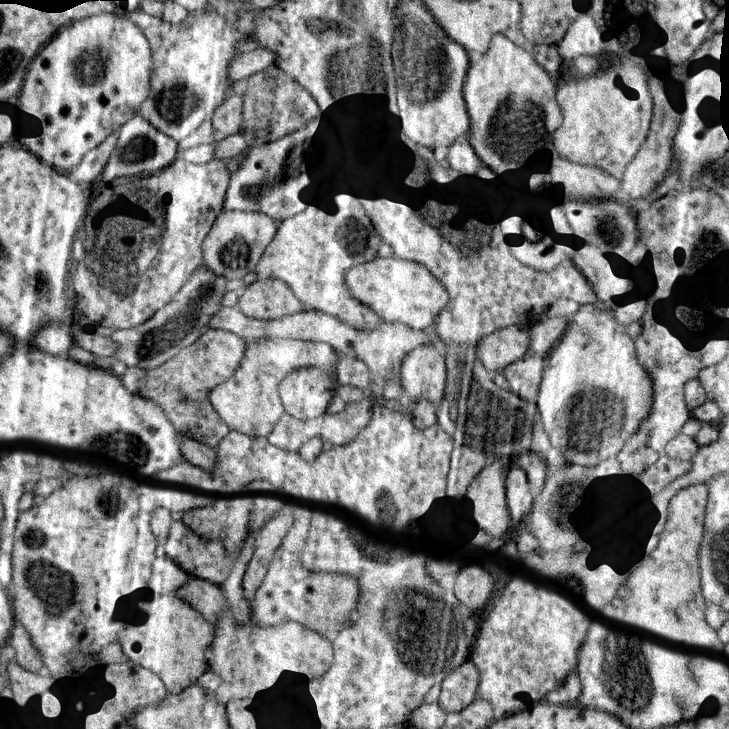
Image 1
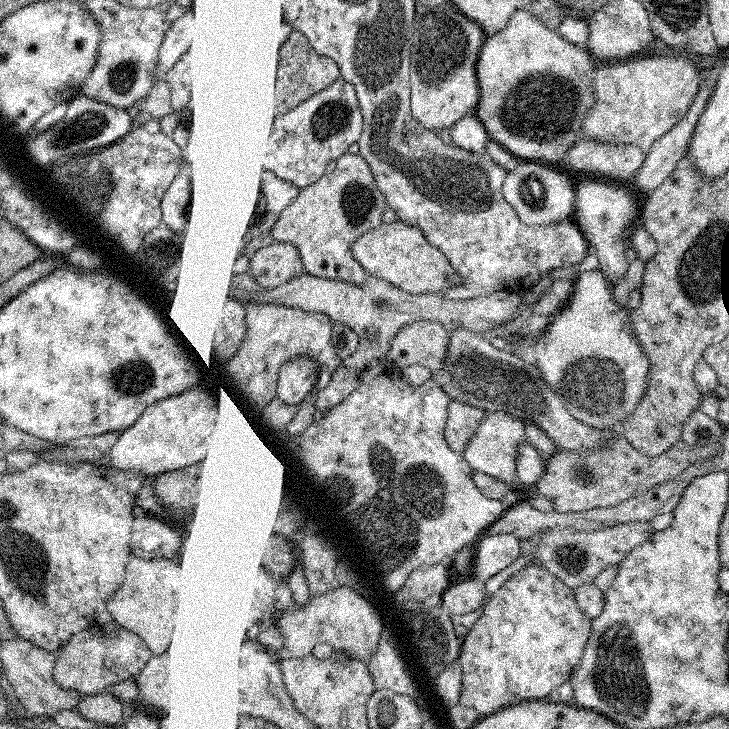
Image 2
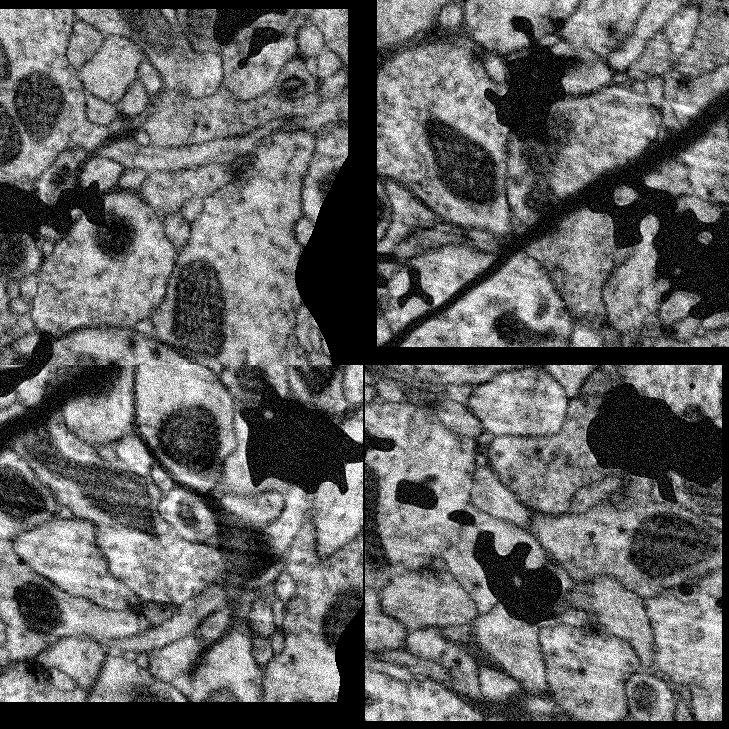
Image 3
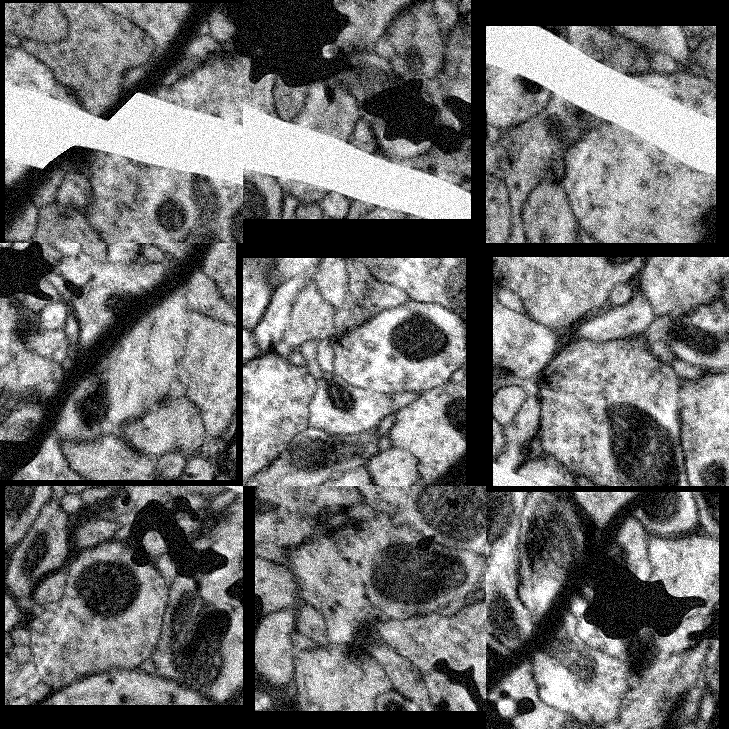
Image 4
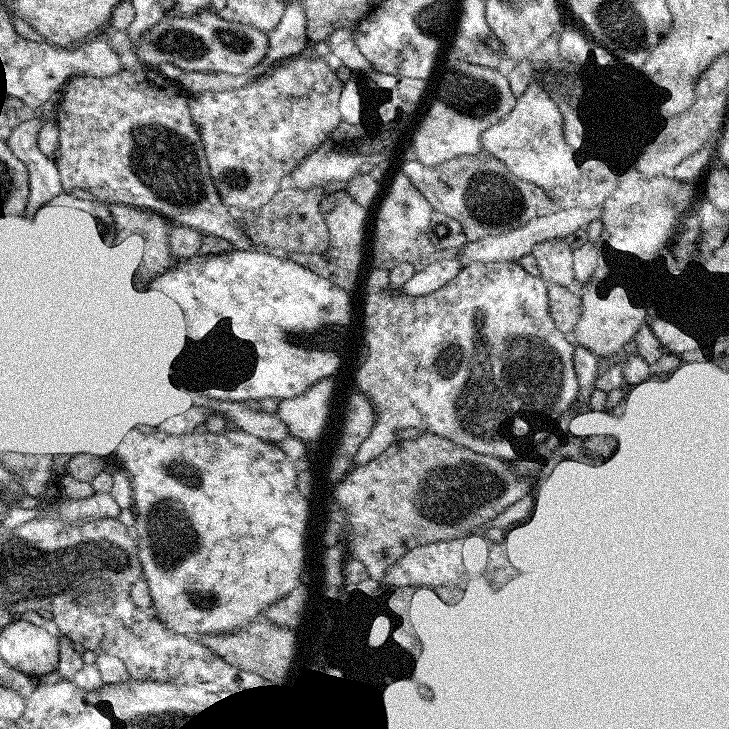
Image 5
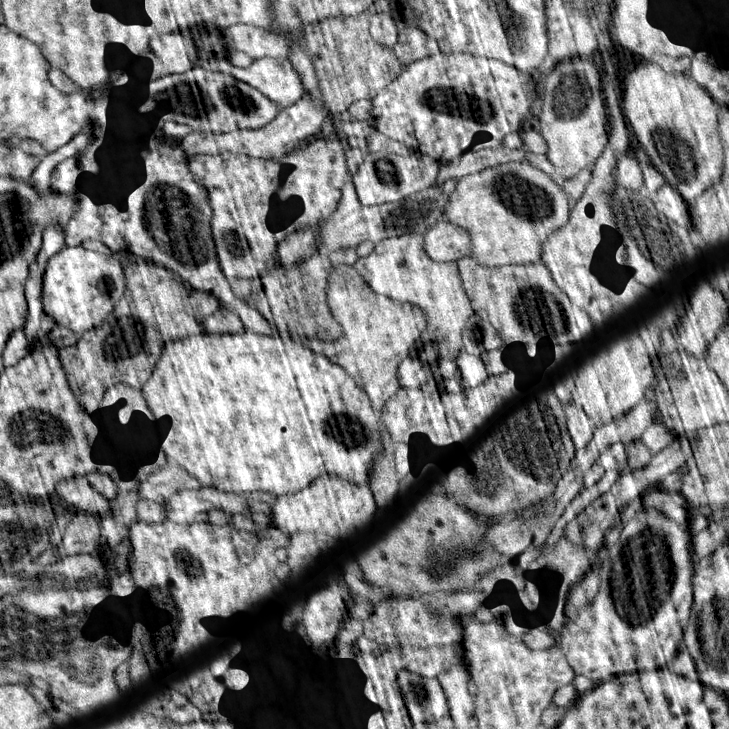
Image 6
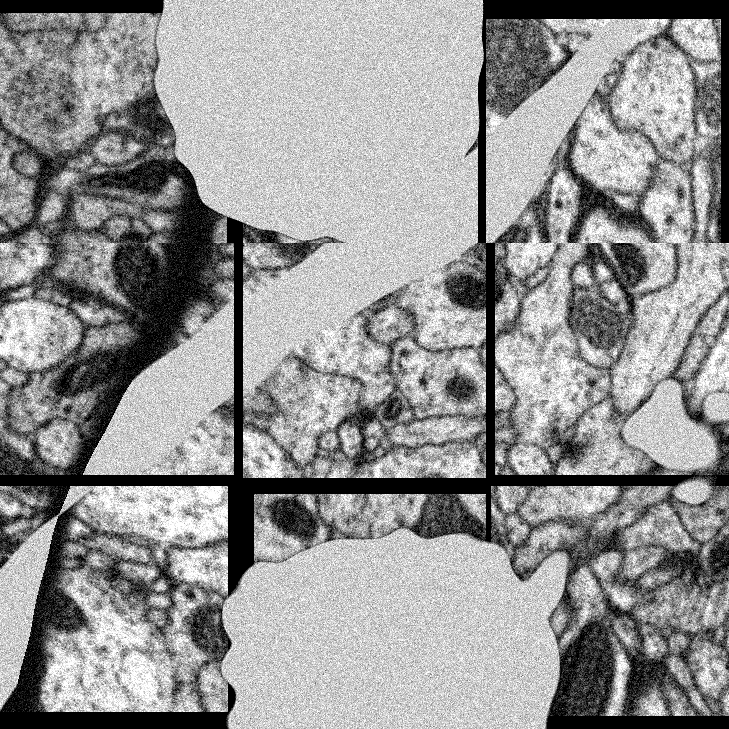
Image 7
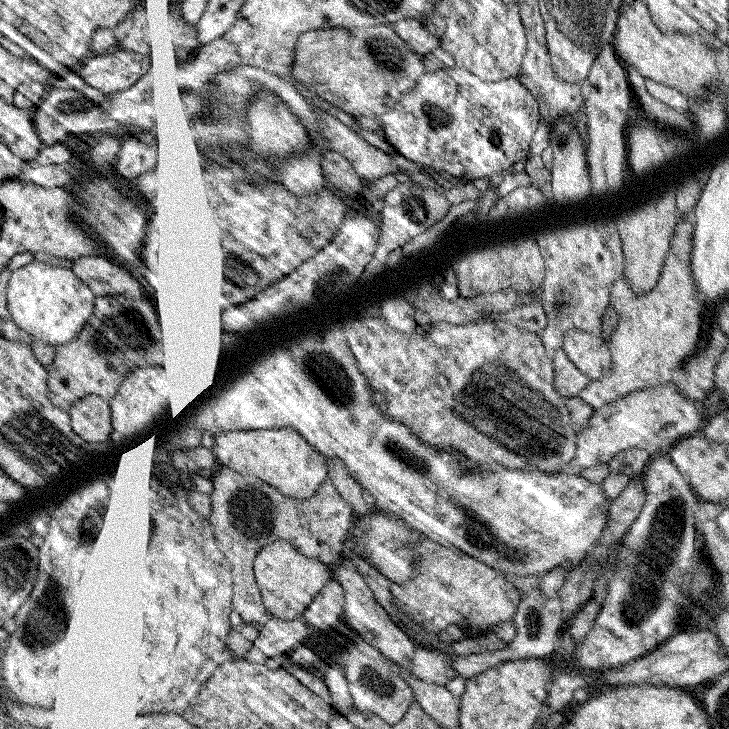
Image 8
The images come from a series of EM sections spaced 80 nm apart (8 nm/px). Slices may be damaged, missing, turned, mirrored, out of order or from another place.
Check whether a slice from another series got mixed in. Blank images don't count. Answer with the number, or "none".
none

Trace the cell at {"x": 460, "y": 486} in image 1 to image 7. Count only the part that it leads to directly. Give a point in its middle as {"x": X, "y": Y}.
{"x": 509, "y": 492}

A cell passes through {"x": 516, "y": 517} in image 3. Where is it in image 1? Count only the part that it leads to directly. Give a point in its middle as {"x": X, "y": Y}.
{"x": 165, "y": 578}

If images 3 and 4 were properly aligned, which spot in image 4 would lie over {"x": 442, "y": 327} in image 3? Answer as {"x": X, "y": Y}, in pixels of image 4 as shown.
{"x": 641, "y": 218}

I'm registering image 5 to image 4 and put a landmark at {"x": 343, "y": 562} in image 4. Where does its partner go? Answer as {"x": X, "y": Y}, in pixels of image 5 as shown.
{"x": 377, "y": 491}

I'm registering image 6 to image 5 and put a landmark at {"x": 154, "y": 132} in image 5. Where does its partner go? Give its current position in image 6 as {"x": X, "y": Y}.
{"x": 167, "y": 188}

